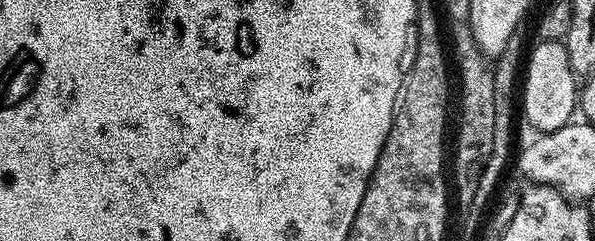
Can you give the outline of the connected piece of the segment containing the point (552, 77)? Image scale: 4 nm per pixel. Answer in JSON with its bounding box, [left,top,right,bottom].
[521,41,577,133]

